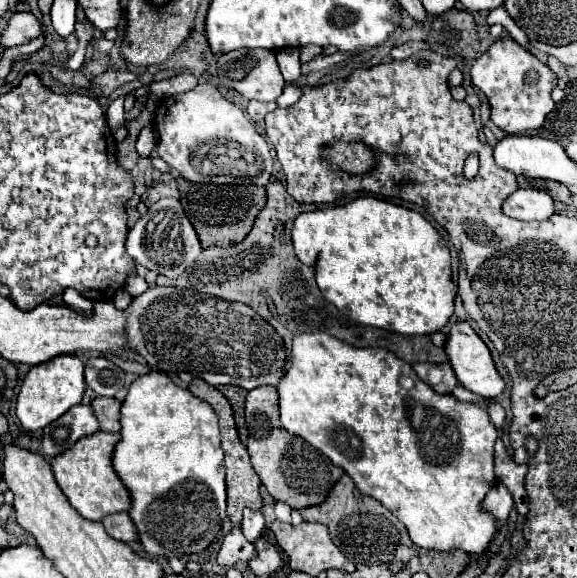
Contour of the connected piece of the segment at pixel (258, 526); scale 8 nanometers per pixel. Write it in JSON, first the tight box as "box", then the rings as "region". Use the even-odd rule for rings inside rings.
{"box":[242,510,264,542],"region":[[[244,510],[244,518],[242,518],[242,532],[244,536],[254,542],[256,538],[260,538],[264,534],[264,516],[262,512],[254,512],[254,510]]]}

